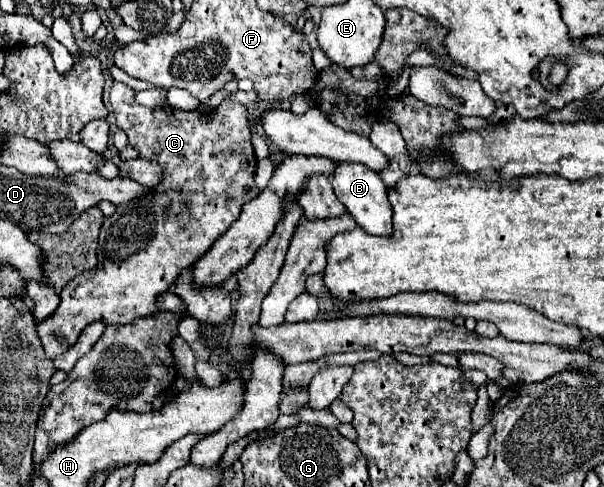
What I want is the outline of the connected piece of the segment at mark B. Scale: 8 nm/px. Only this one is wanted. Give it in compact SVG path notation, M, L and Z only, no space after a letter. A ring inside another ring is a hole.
M341 162L331 176L331 184L333 184L337 198L343 202L347 212L355 218L359 228L363 228L365 232L375 234L375 236L391 236L393 234L393 222L391 222L393 212L389 206L387 188L385 188L383 180L377 176L377 172L373 172L371 168L365 168L363 164Z

